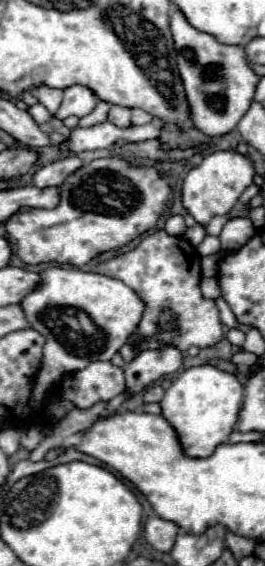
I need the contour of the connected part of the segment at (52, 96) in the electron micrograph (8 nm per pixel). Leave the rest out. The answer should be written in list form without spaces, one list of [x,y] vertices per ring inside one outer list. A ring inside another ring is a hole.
[[[39,87],[39,89],[31,89],[33,97],[39,99],[39,103],[43,103],[47,107],[47,111],[53,115],[57,113],[61,101],[63,101],[63,91],[61,89],[49,89],[49,87]]]

